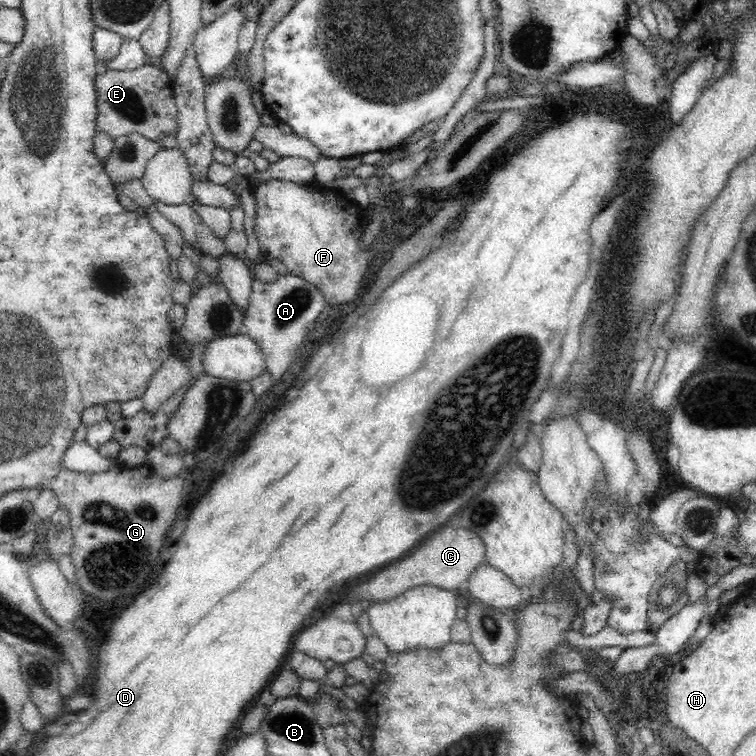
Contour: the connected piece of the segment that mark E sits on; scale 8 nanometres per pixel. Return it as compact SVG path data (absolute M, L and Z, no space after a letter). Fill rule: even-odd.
M155 62L135 68L131 71L98 71L94 80L96 89L96 132L108 135L112 142L117 138L133 135L142 135L144 139L156 141L162 134L177 134L176 130L176 103L173 96L173 87L168 83L168 75Z

